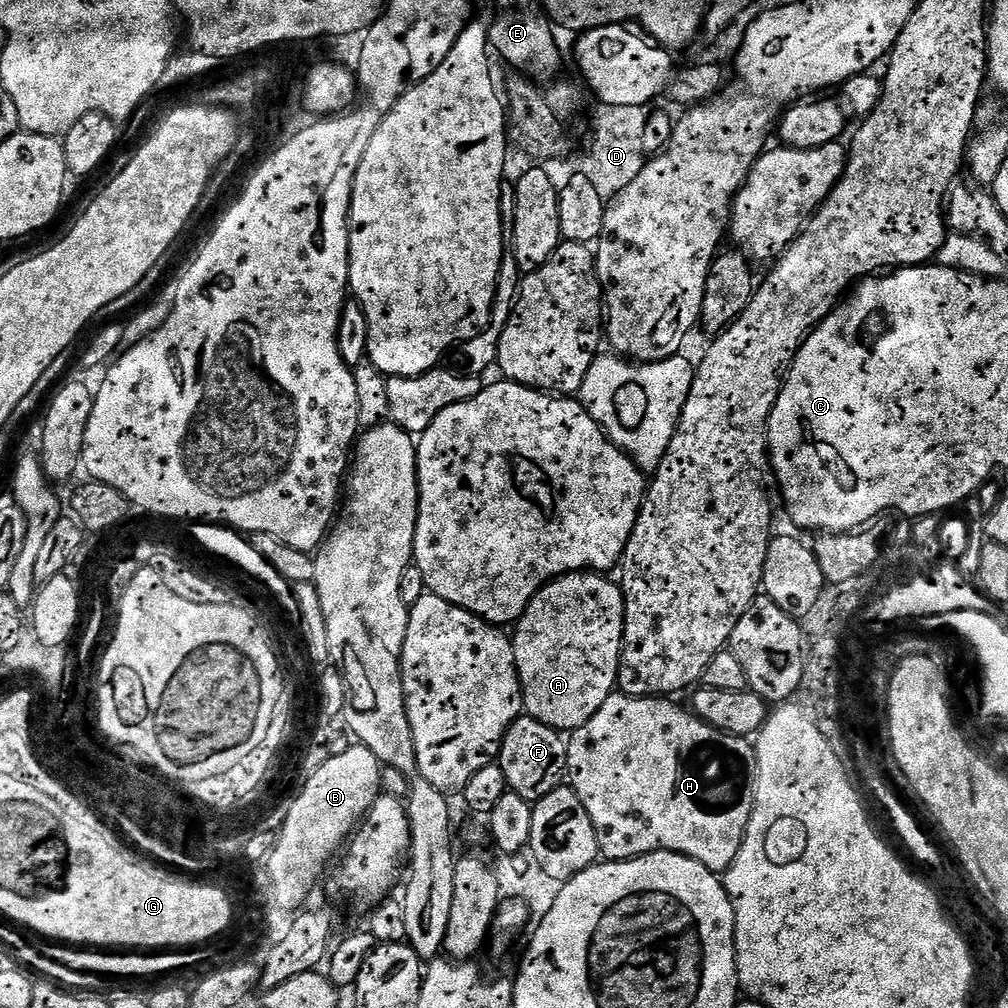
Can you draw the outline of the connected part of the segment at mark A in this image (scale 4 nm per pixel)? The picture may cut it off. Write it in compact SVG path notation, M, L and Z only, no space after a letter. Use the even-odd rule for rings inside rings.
M572 572L569 576L558 576L551 580L526 606L526 610L520 615L519 620L514 625L514 631L511 633L512 649L516 659L516 669L520 675L520 689L524 691L524 712L533 716L538 722L556 729L561 734L571 734L576 729L581 728L606 702L606 698L612 695L618 684L620 674L620 649L624 647L624 592L615 579L598 572Z

